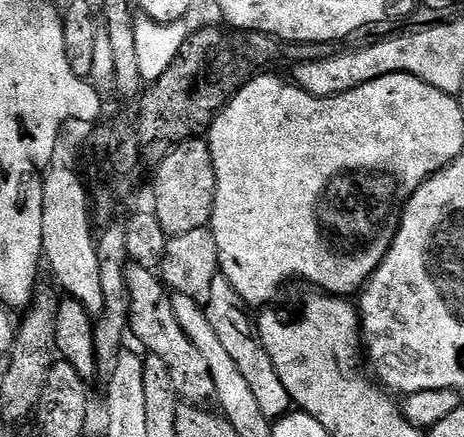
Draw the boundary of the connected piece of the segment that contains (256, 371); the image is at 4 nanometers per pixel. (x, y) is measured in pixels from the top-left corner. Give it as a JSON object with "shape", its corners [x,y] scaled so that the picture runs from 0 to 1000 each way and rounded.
{"shape":[[[476,629],[457,638],[457,675],[448,675],[448,693],[440,705],[448,721],[448,739],[457,739],[474,787],[489,799],[494,817],[509,828],[517,858],[526,858],[560,941],[569,941],[569,950],[584,959],[614,954],[629,936],[625,906],[612,888],[612,876],[603,876],[603,858],[595,858],[595,840],[586,840],[586,822],[578,822],[578,803],[569,803],[556,776],[550,737],[530,719],[534,700],[517,684],[509,657],[500,657],[500,648],[491,648],[491,638]]]}

